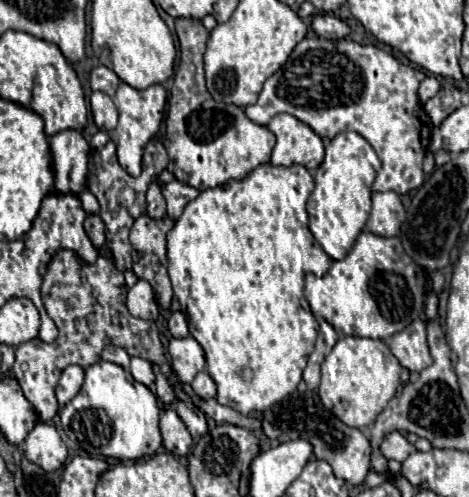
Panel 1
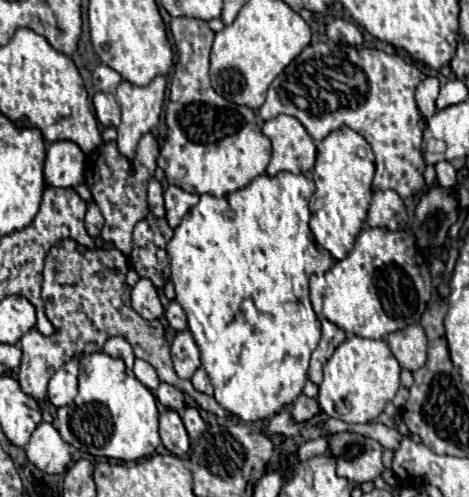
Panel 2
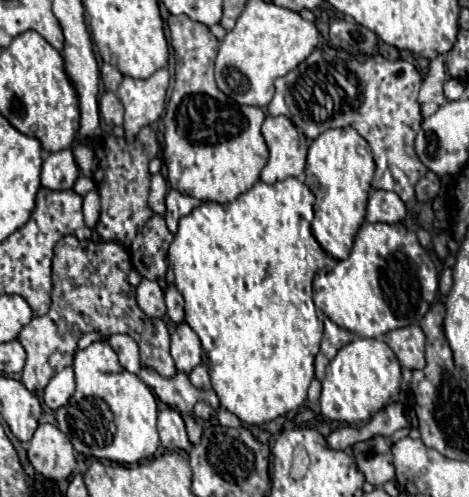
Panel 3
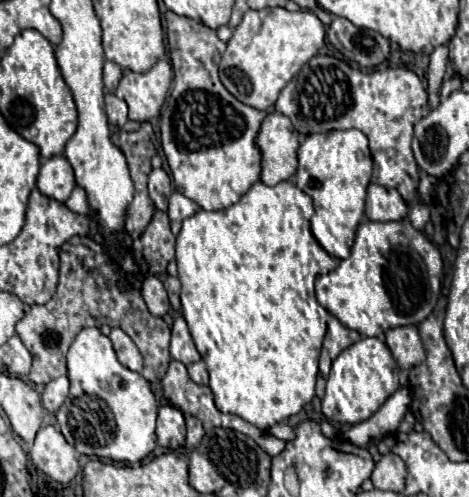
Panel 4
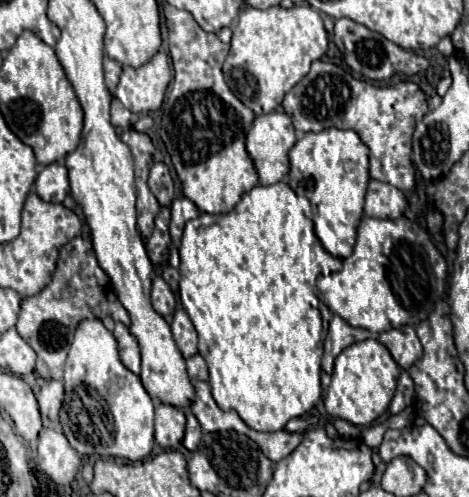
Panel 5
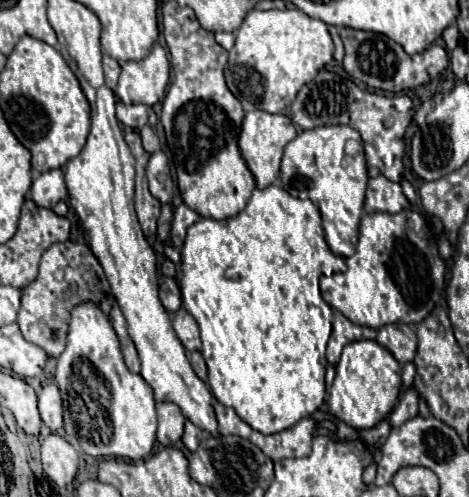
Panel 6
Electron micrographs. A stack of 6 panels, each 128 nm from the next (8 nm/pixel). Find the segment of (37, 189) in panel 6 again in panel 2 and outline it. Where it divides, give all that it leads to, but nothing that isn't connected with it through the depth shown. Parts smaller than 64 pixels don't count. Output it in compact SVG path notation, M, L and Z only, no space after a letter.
M70 140L52 142L46 154L44 178L48 186L76 188L84 180L84 152Z

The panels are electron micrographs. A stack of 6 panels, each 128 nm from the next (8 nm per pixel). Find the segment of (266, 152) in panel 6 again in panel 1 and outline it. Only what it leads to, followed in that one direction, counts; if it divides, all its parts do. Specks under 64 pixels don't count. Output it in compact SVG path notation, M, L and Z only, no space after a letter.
M276 114L268 128L276 134L276 146L272 150L272 164L288 166L302 164L314 172L324 160L322 138L304 122L290 114Z

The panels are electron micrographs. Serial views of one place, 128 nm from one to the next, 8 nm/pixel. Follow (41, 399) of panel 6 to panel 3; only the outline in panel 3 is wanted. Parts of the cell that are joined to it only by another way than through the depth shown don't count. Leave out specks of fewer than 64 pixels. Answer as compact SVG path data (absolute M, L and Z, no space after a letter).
M66 366L58 374L54 374L52 380L48 382L44 390L44 402L48 408L58 410L60 406L64 406L70 400L72 392L74 392L74 370L72 366Z

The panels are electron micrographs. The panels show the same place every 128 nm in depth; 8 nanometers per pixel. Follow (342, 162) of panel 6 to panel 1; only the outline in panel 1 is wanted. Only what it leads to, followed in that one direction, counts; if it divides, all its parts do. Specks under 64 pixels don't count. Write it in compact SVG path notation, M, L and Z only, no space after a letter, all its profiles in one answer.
M342 132L326 144L326 156L314 175L315 188L308 199L307 212L310 232L332 260L342 260L352 248L358 234L364 230L364 224L371 210L372 182L376 176L372 163L376 161L377 156L372 146L356 132Z

